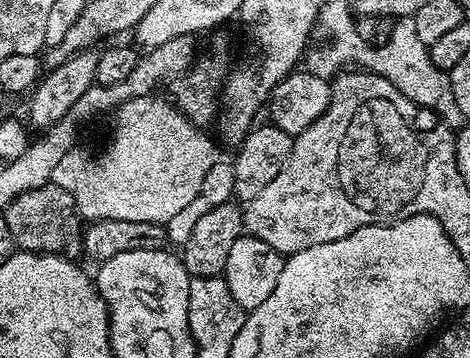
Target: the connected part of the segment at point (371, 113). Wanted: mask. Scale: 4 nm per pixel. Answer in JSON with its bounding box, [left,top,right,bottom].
[242,68,423,256]

